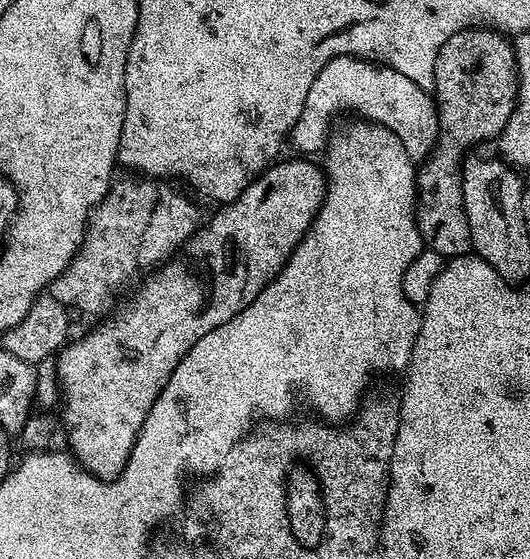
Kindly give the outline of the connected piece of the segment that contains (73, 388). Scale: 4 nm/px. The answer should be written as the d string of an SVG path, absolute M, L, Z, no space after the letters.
M292 156L286 162L277 160L272 163L264 172L259 175L255 181L247 187L243 193L233 202L224 203L220 207L221 210L213 219L206 221L204 225L198 229L197 233L169 259L164 263L161 274L149 278L137 291L133 294L133 299L118 312L112 316L106 317L102 326L94 328L90 334L85 334L81 339L70 341L56 355L57 362L57 378L61 381L61 410L59 409L59 417L63 423L64 429L69 430L69 446L77 463L87 472L91 472L97 478L110 479L117 478L123 472L123 468L129 463L131 456L131 448L135 444L137 434L143 428L143 420L147 420L147 412L151 412L151 404L155 404L155 400L159 396L159 392L163 392L163 388L167 384L167 380L171 376L171 372L175 372L175 368L179 364L179 360L183 360L183 356L187 356L187 352L191 352L191 348L201 339L207 332L215 332L215 328L219 328L223 324L227 324L235 316L239 316L239 312L243 312L243 308L247 308L259 296L259 292L263 292L263 288L269 282L277 279L277 274L285 267L287 260L295 252L295 248L303 239L305 234L311 228L311 224L317 218L317 209L323 204L325 192L327 189L327 175L320 165L317 166L305 156Z

